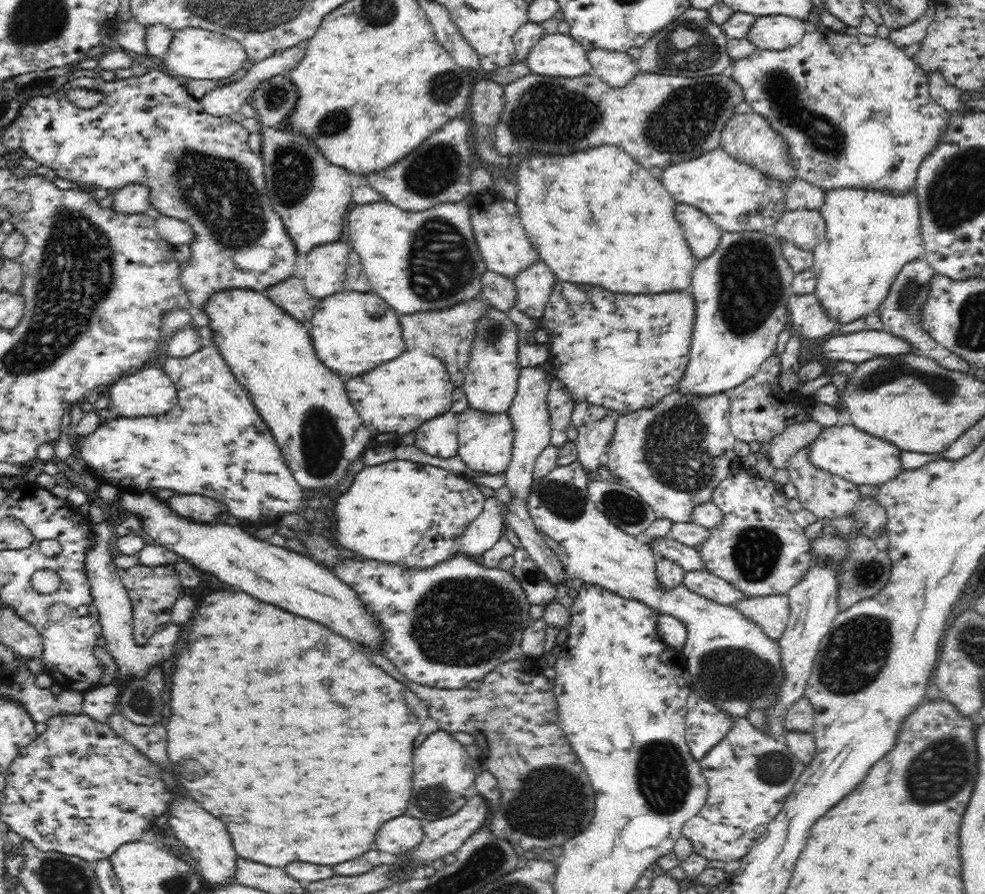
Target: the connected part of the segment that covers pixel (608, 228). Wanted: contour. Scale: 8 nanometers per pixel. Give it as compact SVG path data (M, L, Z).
M598 146L572 156L522 158L518 170L518 208L527 237L556 280L594 284L620 294L687 292L698 259L692 254L675 215L674 200L648 169L634 164L616 146Z

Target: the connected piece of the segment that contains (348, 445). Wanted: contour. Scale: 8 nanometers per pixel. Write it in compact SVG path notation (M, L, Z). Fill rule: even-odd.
M228 289L214 293L203 310L210 317L212 342L234 377L248 390L258 414L272 430L278 446L286 448L282 454L294 479L307 494L318 488L336 488L344 478L346 468L356 458L362 458L370 432L364 428L360 416L356 414L344 390L344 382L316 358L308 329L284 309L274 305L262 292L253 290Z

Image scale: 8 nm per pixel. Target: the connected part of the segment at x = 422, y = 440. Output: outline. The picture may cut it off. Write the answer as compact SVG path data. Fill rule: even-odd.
M452 411L426 420L415 430L413 444L430 456L452 458L458 450L457 424L457 414Z

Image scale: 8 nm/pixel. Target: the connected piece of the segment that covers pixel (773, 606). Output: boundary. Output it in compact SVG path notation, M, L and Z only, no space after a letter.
M787 594L747 597L734 602L733 606L775 641L782 636L789 622L790 603Z

